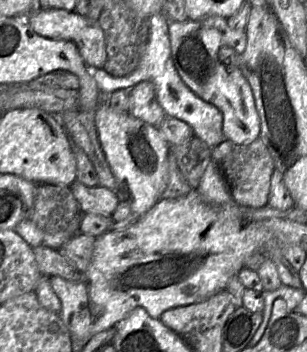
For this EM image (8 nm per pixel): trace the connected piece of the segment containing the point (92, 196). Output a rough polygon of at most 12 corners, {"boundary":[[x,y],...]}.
{"boundary":[[75,180],[70,190],[82,214],[111,216],[121,201],[100,185]]}

